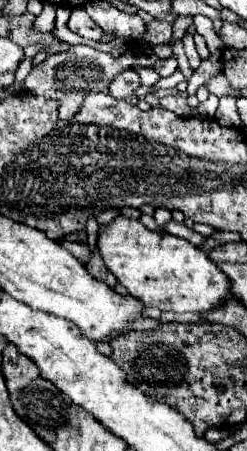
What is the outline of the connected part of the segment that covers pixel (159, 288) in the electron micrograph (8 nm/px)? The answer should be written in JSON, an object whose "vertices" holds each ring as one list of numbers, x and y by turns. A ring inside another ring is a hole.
{"vertices":[[118,215,108,225,102,225,98,229,96,247,108,271,132,297,140,299,148,307,160,311,202,313,204,309,220,305,220,301,230,293,228,277,224,277,218,265,210,261,204,251,166,231,150,231,136,219]]}

